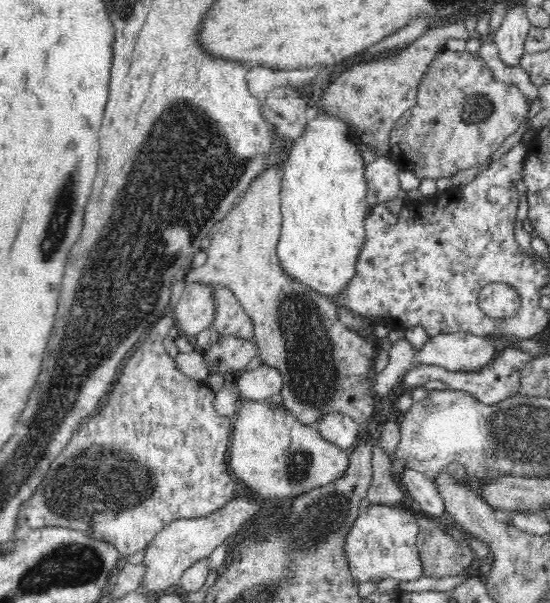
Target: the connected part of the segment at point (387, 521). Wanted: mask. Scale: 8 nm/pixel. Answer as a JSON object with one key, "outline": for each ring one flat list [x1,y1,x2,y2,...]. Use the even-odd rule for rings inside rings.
{"outline":[[372,504,362,507,346,544,352,576,360,583,368,580,378,583,384,578,395,578,401,583,420,578,425,568,417,546,418,529,411,510]]}

